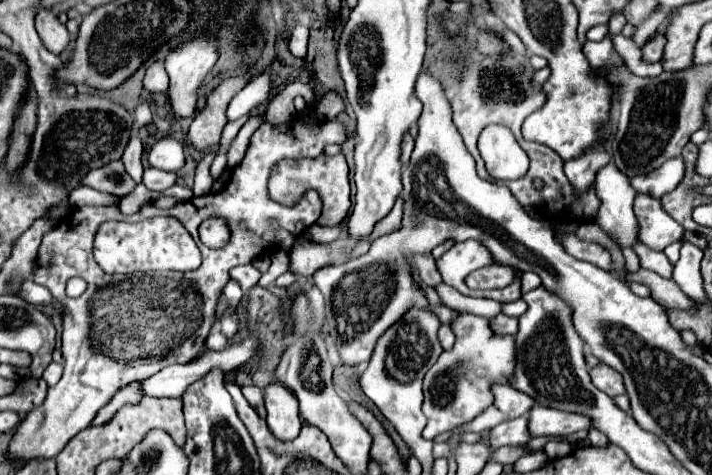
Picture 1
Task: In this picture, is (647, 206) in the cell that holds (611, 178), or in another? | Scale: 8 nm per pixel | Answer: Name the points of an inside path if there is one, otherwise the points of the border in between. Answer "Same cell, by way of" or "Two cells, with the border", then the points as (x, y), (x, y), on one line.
Two cells, with the border (637, 194), (635, 196), (635, 201), (633, 202), (633, 210), (637, 222), (639, 223), (640, 241)

